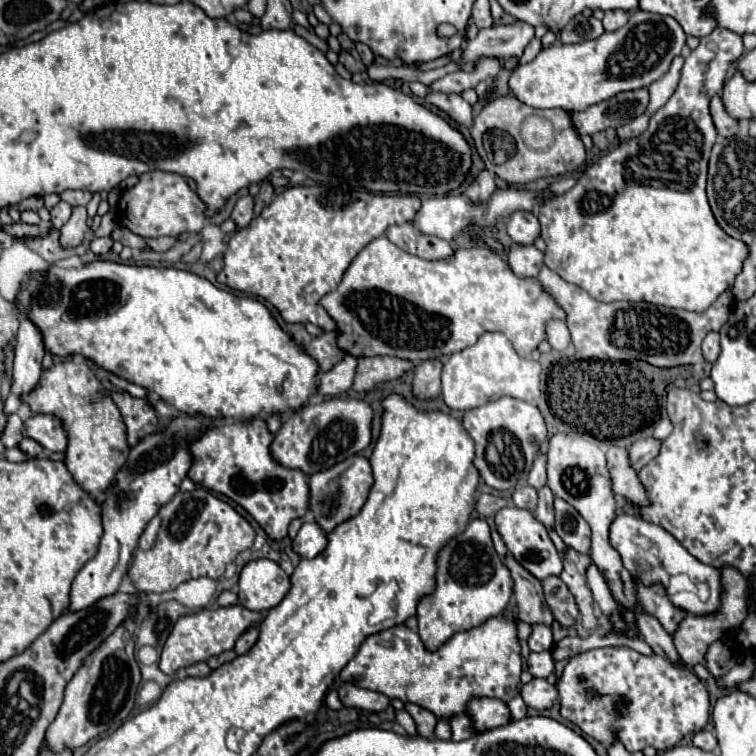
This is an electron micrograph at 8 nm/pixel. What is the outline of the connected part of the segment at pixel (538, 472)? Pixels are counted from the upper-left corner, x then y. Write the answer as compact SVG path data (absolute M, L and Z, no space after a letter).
M539 455L533 463L533 469L529 473L529 485L535 489L541 489L547 483L547 471L545 471L545 455Z

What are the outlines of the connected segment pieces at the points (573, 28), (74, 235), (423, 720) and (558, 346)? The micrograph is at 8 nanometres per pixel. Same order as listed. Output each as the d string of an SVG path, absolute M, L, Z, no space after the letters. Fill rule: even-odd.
M583 13L581 15L575 15L559 33L559 39L561 43L583 43L583 41L589 41L589 39L597 39L603 35L603 23L595 17L585 17Z
M75 207L71 219L61 227L61 245L75 247L83 241L83 233L87 229L87 211L85 207Z
M407 703L405 709L409 711L409 715L415 719L417 723L417 729L419 729L419 735L425 737L425 739L435 739L435 725L437 725L437 719L431 711L423 709L423 707L417 707L413 703Z
M549 321L547 323L547 341L555 351L565 351L571 343L569 329L563 321Z

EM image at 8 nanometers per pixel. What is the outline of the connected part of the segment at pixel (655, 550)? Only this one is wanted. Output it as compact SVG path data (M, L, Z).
M617 515L615 521L611 523L611 531L609 531L609 539L611 545L619 551L625 569L639 579L641 583L645 583L645 587L651 585L669 585L669 579L673 575L679 573L687 573L693 581L697 583L705 583L709 587L709 599L701 601L695 593L677 593L673 595L673 605L691 613L691 615L711 615L719 611L719 603L721 603L721 593L723 593L723 585L721 585L721 571L717 567L709 567L705 563L701 563L699 559L695 559L693 555L689 555L689 551L669 533L665 531L661 525L649 523L637 515Z

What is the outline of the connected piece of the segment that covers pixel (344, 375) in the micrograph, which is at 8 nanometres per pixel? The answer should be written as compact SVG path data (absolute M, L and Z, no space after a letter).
M345 355L345 359L341 363L337 363L331 371L319 375L317 395L333 397L333 395L349 391L351 383L353 383L355 367L357 367L357 359L353 355Z

